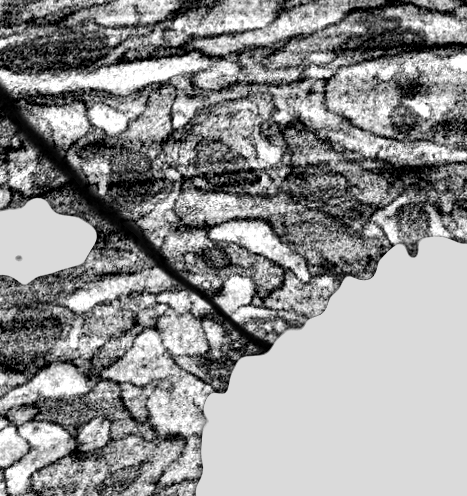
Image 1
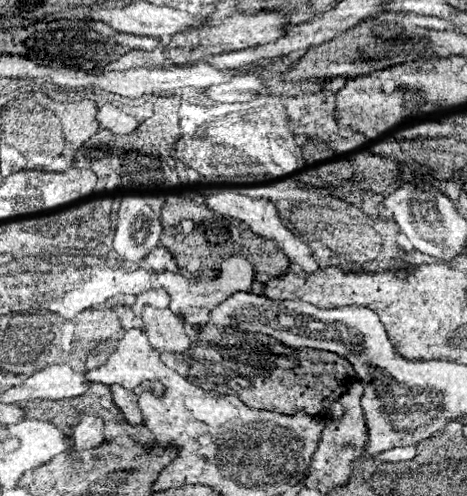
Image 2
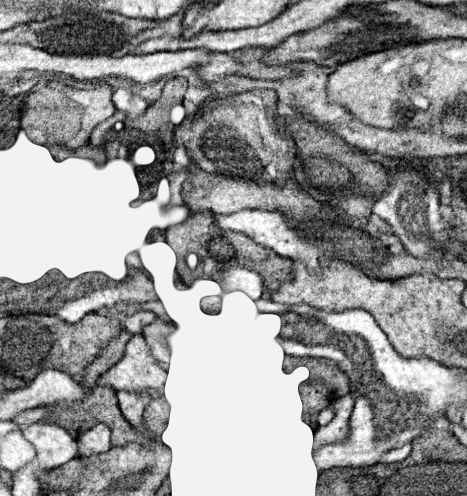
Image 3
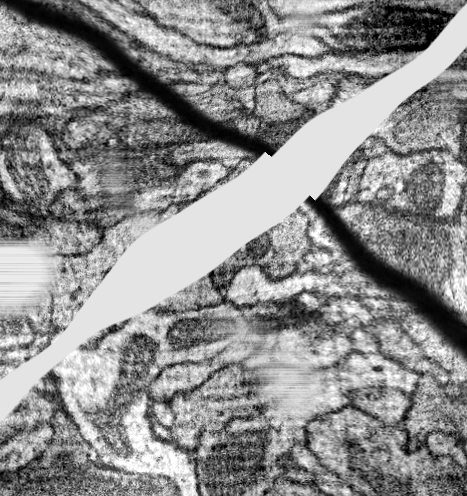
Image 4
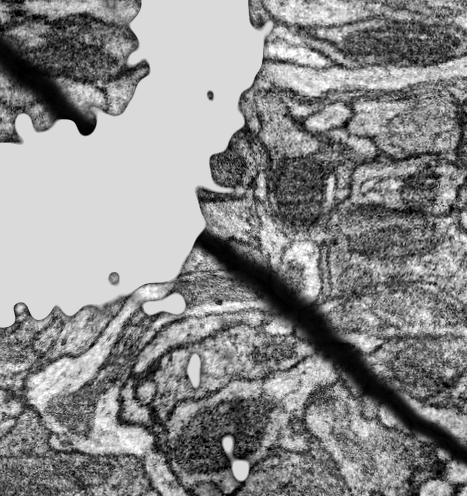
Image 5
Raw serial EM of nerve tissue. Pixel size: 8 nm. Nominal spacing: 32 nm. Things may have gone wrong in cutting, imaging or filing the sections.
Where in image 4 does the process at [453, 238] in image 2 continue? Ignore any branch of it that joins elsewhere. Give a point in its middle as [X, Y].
[28, 175]

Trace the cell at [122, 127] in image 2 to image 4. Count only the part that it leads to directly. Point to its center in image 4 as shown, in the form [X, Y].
[317, 94]

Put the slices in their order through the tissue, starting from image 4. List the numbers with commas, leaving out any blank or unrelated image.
4, 5, 3, 1, 2

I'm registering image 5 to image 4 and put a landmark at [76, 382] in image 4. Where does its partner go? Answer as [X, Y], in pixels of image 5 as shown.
[55, 383]

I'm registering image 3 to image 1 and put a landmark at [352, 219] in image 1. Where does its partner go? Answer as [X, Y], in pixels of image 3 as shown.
[357, 212]

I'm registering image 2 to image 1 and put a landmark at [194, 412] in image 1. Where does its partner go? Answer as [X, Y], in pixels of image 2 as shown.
[187, 415]

